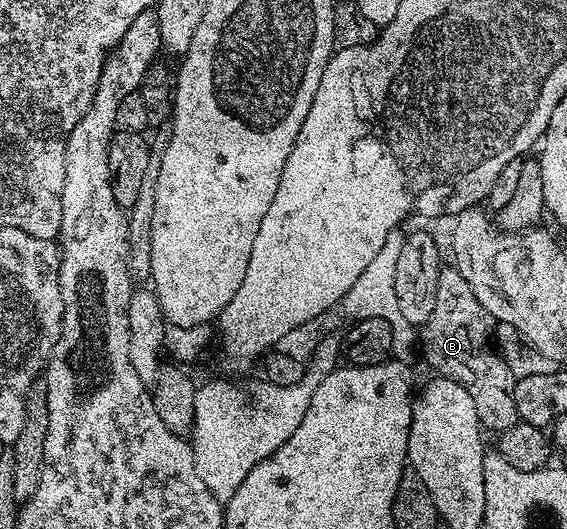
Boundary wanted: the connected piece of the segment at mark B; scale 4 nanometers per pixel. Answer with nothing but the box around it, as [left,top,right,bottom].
[419,265,519,433]

